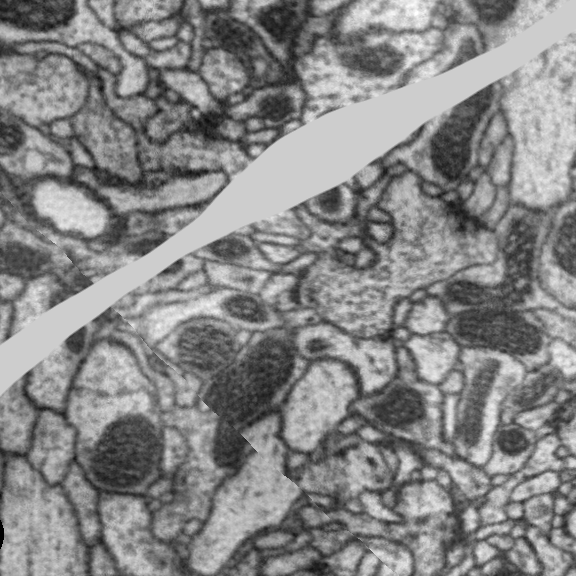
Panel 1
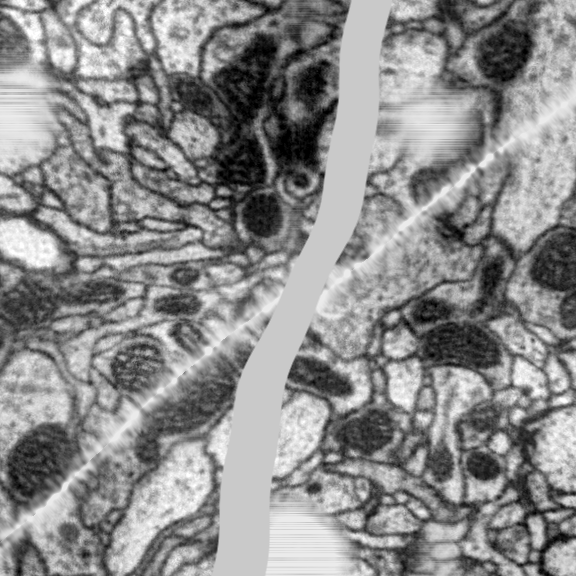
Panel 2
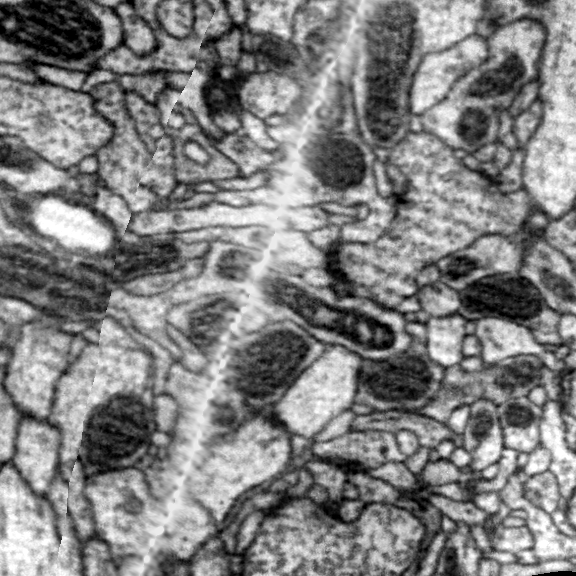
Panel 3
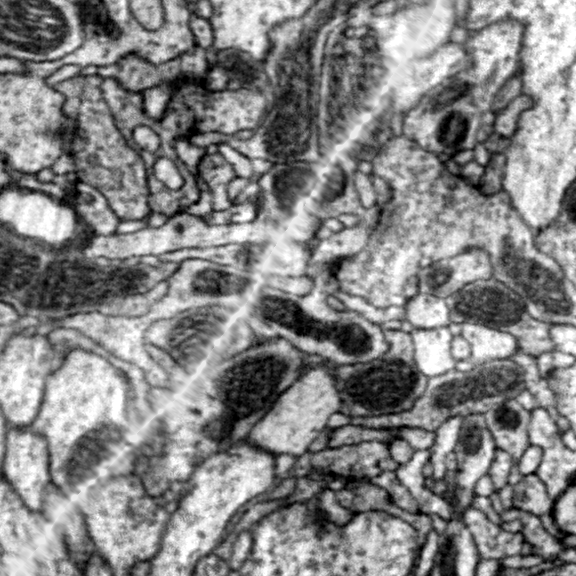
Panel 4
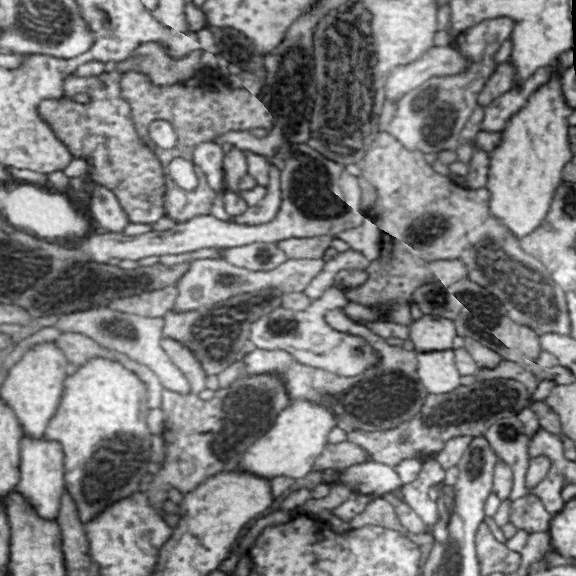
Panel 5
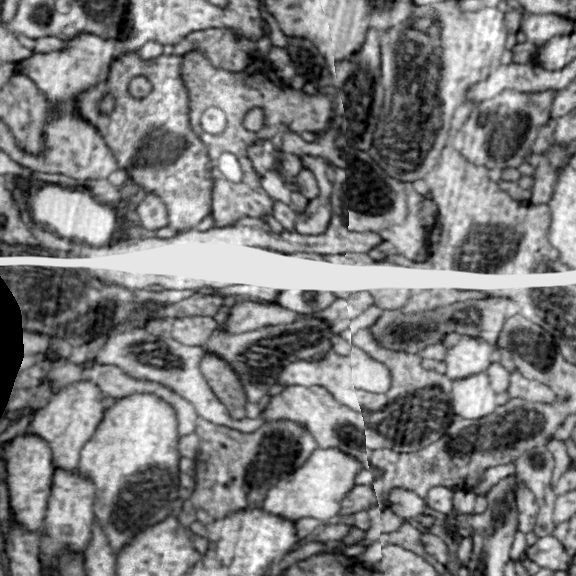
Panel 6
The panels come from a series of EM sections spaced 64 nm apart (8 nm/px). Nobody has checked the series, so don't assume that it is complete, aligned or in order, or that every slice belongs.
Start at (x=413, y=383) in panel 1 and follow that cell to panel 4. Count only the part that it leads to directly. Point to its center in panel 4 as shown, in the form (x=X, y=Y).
(x=385, y=386)

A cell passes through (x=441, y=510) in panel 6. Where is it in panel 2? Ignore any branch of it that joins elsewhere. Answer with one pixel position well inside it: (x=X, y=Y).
(x=364, y=489)

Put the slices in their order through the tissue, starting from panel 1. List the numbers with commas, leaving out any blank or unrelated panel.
1, 2, 3, 4, 5, 6

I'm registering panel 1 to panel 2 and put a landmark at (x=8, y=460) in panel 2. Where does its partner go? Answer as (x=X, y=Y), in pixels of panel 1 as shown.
(x=91, y=460)

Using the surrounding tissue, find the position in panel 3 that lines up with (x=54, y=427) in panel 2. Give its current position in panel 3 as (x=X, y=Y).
(x=130, y=389)

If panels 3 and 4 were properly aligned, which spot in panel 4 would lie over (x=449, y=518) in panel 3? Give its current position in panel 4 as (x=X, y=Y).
(x=443, y=525)

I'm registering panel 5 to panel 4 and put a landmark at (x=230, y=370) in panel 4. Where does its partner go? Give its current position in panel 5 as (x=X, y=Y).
(x=234, y=387)

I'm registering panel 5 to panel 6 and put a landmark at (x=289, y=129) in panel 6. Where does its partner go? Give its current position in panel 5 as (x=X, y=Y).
(x=238, y=127)

